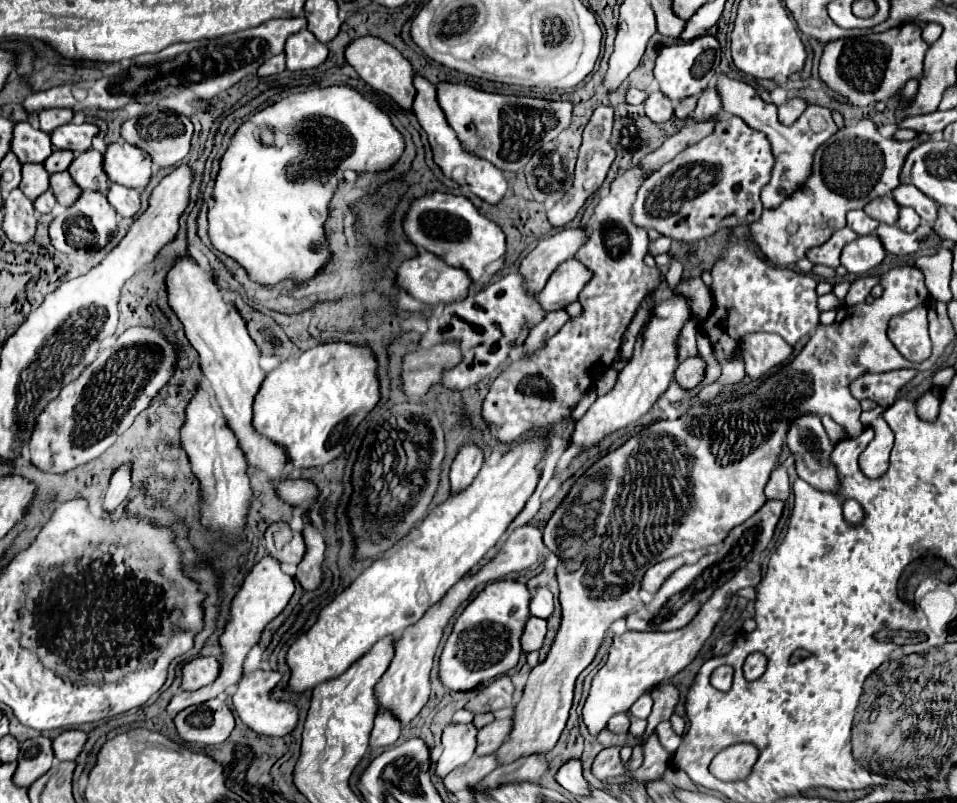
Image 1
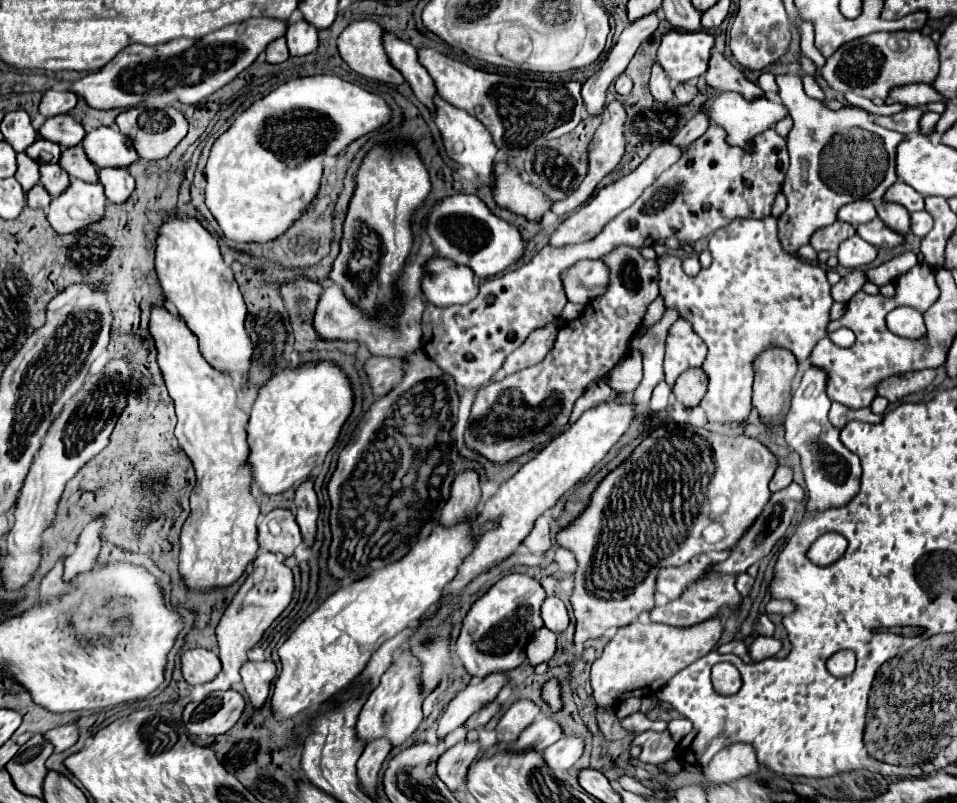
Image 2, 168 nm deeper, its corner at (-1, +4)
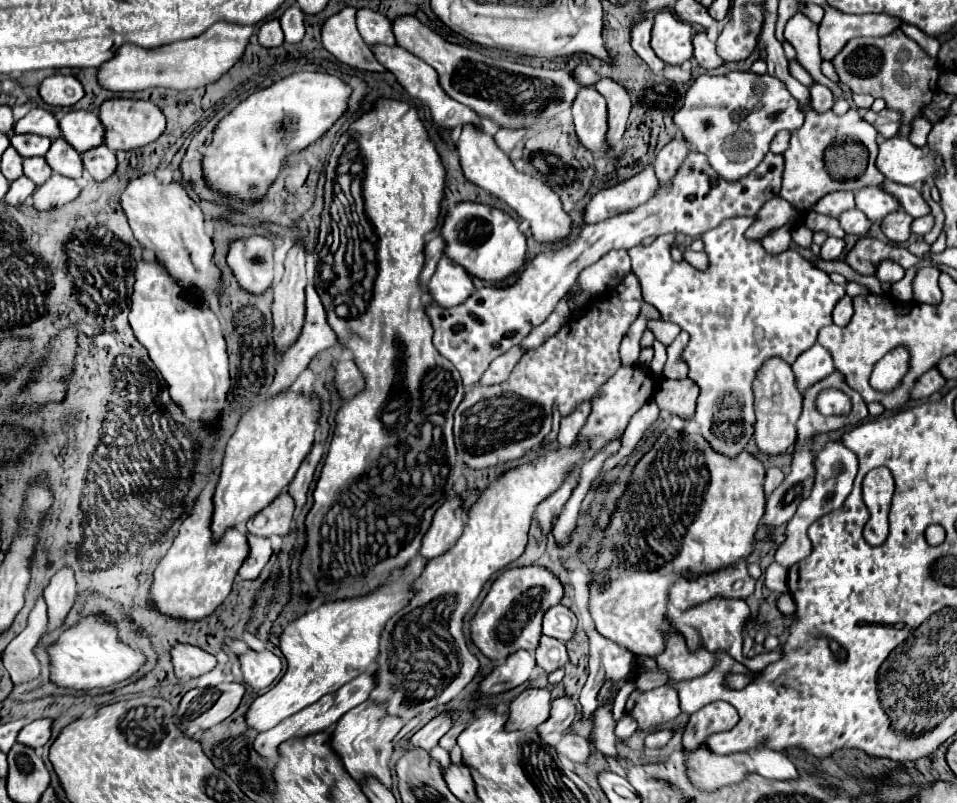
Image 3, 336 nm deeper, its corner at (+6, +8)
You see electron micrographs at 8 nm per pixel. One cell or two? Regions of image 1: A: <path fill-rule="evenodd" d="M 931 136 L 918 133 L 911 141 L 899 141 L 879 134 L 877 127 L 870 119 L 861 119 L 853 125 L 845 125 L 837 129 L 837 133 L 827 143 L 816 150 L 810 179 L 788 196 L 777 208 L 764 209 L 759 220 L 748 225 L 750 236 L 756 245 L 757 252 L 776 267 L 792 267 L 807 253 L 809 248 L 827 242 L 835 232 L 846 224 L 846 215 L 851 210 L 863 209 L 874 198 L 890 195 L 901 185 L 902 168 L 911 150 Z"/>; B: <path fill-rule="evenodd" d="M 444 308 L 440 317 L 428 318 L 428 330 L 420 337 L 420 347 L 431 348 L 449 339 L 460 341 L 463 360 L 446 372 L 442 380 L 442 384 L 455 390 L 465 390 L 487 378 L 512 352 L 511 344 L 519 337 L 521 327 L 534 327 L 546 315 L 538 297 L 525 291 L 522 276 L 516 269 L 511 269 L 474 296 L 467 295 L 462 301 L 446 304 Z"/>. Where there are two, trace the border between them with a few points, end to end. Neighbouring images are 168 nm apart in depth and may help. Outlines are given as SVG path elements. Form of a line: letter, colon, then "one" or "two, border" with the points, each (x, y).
A: one
B: one

